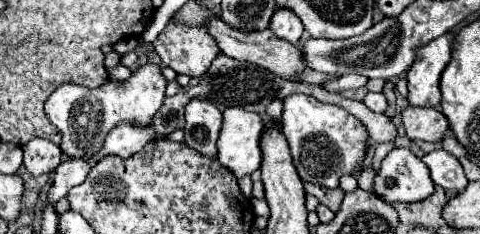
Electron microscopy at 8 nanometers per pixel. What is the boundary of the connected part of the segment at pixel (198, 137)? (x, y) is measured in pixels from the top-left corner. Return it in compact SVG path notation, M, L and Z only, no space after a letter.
M192 99L186 105L184 141L206 157L216 157L216 141L222 127L222 113L206 99Z

